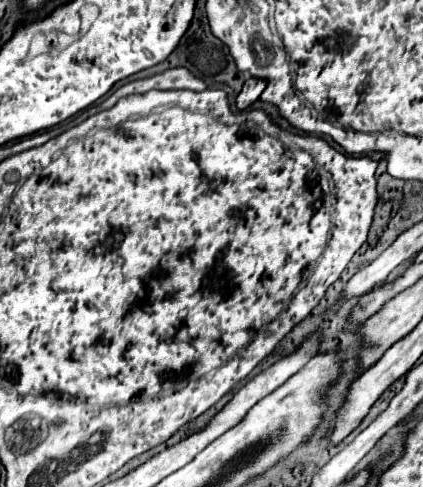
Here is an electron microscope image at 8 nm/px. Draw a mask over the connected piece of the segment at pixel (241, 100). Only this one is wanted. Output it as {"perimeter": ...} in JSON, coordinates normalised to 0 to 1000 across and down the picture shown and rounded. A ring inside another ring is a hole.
{"perimeter":[[[586,160],[567,185],[567,193],[558,197],[558,222],[563,226],[582,226],[600,205],[610,205],[610,197],[624,185],[624,168],[605,164],[605,160]]]}

